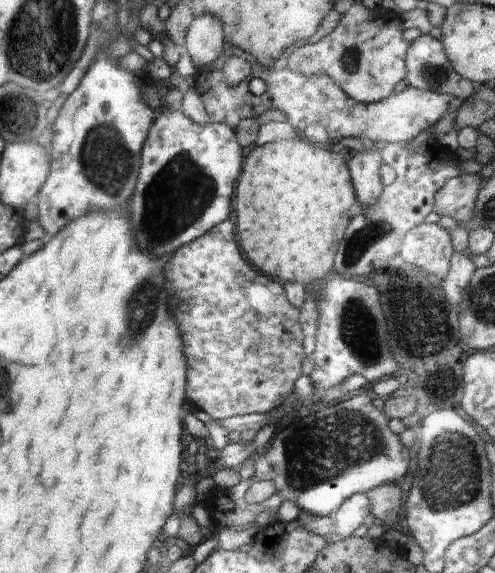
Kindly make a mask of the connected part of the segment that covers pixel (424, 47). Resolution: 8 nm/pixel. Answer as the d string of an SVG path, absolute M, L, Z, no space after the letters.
M422 34L409 43L405 56L406 76L405 84L416 90L448 93L456 98L468 99L476 91L476 85L462 78L450 64L442 41L430 34Z

